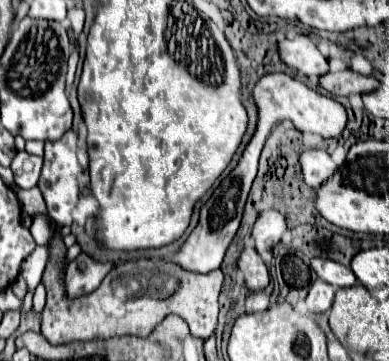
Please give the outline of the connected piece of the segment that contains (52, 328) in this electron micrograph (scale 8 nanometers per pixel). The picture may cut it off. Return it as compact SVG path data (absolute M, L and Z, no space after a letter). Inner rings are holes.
M60 237L52 239L48 245L50 245L50 261L48 261L44 277L42 277L42 281L46 285L46 295L48 295L44 311L42 311L42 335L50 343L64 345L64 343L74 343L74 341L110 339L110 337L124 337L124 335L148 337L156 329L156 325L160 325L164 321L164 317L170 315L170 313L180 315L188 323L190 333L194 337L208 339L210 335L214 335L216 323L218 323L218 295L222 291L222 285L220 285L222 279L220 279L218 273L210 273L210 275L190 273L190 271L182 269L180 265L176 265L172 261L162 261L162 259L142 261L140 267L138 267L138 261L132 261L132 263L116 265L104 277L100 287L96 291L92 291L90 295L84 295L84 297L78 297L78 299L70 301L64 295L64 273L67 266L65 263L66 247L64 247Z

